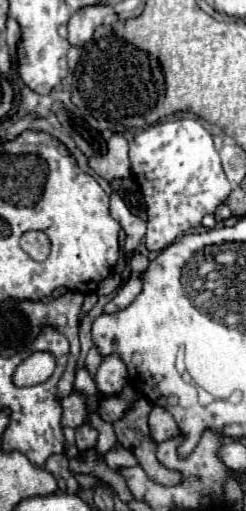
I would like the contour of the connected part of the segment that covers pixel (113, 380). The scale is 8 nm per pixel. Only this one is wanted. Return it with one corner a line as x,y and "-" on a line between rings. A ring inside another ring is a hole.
109,355
107,359
103,359
101,367
95,373
95,385
97,391
101,395
113,395
118,393
128,384
128,372
123,365
123,361
119,359
119,355

